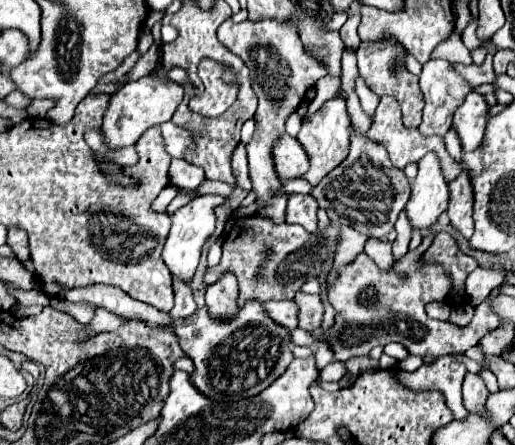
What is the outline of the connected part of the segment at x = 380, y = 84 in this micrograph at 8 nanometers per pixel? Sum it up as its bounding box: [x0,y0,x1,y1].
[357,42,425,128]

